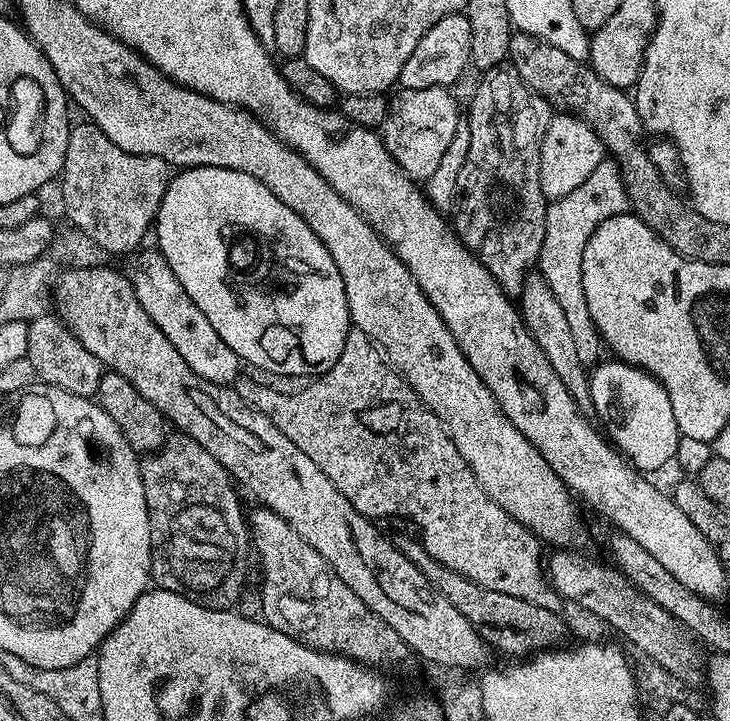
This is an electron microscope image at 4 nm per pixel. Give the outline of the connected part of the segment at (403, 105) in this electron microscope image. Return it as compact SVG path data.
M400 88L397 93L396 97L391 97L384 119L384 145L396 165L409 178L427 182L430 174L434 174L442 163L442 154L446 154L446 146L450 146L454 130L458 130L462 112L448 88Z

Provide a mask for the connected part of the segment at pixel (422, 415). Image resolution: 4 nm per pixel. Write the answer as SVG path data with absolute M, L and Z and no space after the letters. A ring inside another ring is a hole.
M354 326L349 327L348 337L338 362L334 362L334 366L330 370L326 370L311 382L305 383L308 385L301 392L292 392L287 396L286 393L275 392L274 389L267 388L266 385L259 384L256 380L244 379L240 378L235 381L236 393L251 408L257 408L262 414L266 414L266 418L270 418L270 422L274 422L274 426L278 426L278 430L282 430L282 434L286 434L286 438L290 438L290 442L294 442L294 446L298 446L298 450L302 450L302 454L306 454L306 458L310 458L310 462L314 462L314 466L318 466L318 470L322 470L322 474L326 474L326 478L330 478L330 482L334 482L336 489L348 499L350 506L354 506L354 510L358 510L362 515L369 518L377 518L376 516L405 516L406 519L413 520L420 527L418 536L424 545L424 549L442 566L446 566L464 577L465 580L474 582L486 590L498 590L502 594L510 594L514 598L522 598L534 606L545 608L551 612L561 611L562 597L549 584L546 568L542 563L542 556L540 560L541 541L533 536L528 529L523 528L514 517L508 516L506 510L502 510L494 501L488 499L488 495L482 490L482 486L478 486L470 466L464 461L462 454L458 454L454 442L448 437L448 431L444 429L444 425L441 424L439 418L421 402L415 390L393 371L387 359L381 355L368 336L362 334L362 330L358 330Z

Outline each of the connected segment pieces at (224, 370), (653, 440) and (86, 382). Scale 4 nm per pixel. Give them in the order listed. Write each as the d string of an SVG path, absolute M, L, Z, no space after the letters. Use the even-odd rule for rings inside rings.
M141 251L136 269L130 272L132 289L136 292L142 310L146 310L146 314L150 314L154 326L158 326L158 330L162 330L162 334L166 334L166 338L170 340L174 350L178 350L178 354L182 354L186 366L190 366L190 370L194 370L194 374L198 374L198 378L206 378L206 382L215 384L231 385L241 375L240 357L234 354L234 350L230 350L230 346L226 346L226 342L222 342L222 338L218 338L218 330L214 330L214 326L210 326L206 314L202 314L202 310L198 310L198 306L194 306L190 294L186 294L186 290L182 290L182 282L178 282L178 278L174 278L174 270L170 270L170 266L161 252L151 251Z
M615 358L609 361L609 364L601 362L595 365L590 372L592 398L601 425L612 420L607 431L613 441L624 440L627 446L634 446L636 450L644 450L650 456L656 456L658 466L667 465L673 456L668 452L670 398L663 384L642 368Z
M45 314L31 321L26 346L26 364L44 379L41 381L47 387L66 390L66 394L95 397L106 369L98 358L94 358L94 354L90 354L90 350L86 350L86 346L82 346L82 342L78 342L78 338L64 325L59 316Z

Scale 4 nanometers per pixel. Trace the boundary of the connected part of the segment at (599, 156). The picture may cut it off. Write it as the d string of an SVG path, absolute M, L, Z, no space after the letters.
M567 114L553 115L550 126L546 126L540 151L540 185L544 199L551 202L566 198L566 194L582 186L582 182L594 174L594 166L601 164L604 159L604 143L586 121Z

